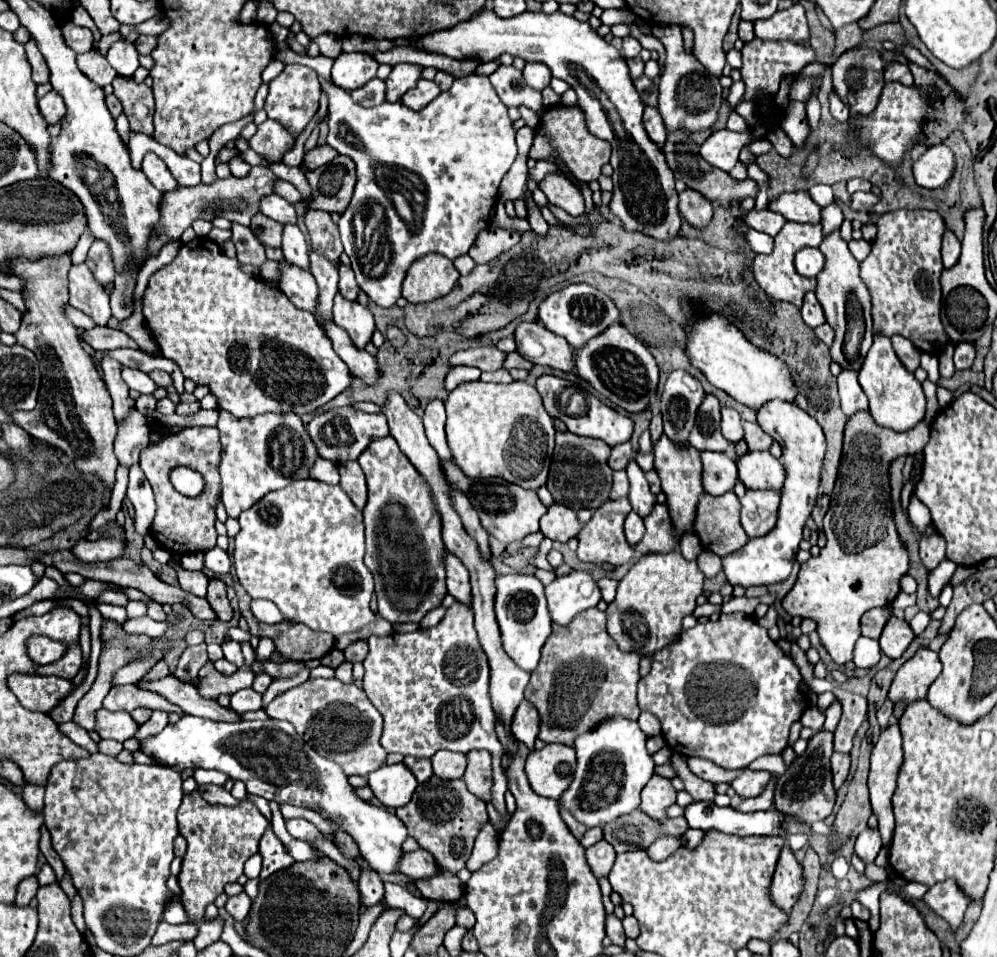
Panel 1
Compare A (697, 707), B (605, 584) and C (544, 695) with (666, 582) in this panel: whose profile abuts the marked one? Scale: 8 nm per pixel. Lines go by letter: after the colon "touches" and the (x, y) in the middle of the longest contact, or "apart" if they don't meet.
A: touches (667, 645)
B: touches (615, 593)
C: touches (615, 641)

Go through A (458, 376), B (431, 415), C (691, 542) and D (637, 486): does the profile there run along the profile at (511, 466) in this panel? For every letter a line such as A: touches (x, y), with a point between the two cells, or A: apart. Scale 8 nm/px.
A: touches (463, 383)
B: touches (445, 432)
C: apart
D: apart

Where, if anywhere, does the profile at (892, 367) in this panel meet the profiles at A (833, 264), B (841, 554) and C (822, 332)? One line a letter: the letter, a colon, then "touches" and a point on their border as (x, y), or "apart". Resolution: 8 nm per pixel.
A: touches (867, 353)
B: touches (890, 427)
C: apart

